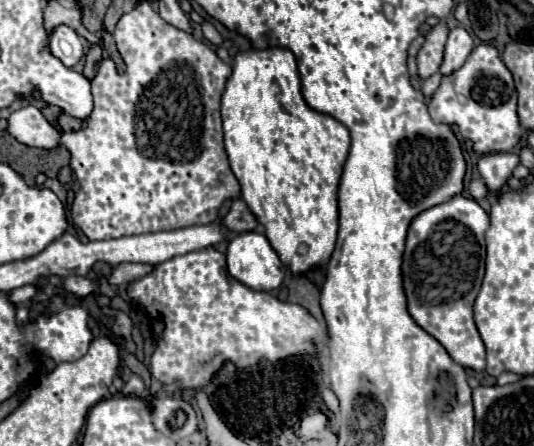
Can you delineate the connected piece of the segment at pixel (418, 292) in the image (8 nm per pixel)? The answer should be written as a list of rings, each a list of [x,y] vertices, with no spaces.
[[[455,196],[449,202],[433,206],[421,212],[409,226],[405,262],[403,262],[403,282],[405,294],[409,302],[409,314],[413,320],[429,332],[435,340],[443,344],[449,356],[475,372],[483,372],[485,368],[485,346],[473,322],[473,302],[479,294],[483,272],[485,272],[485,232],[489,228],[487,212],[467,196]]]

